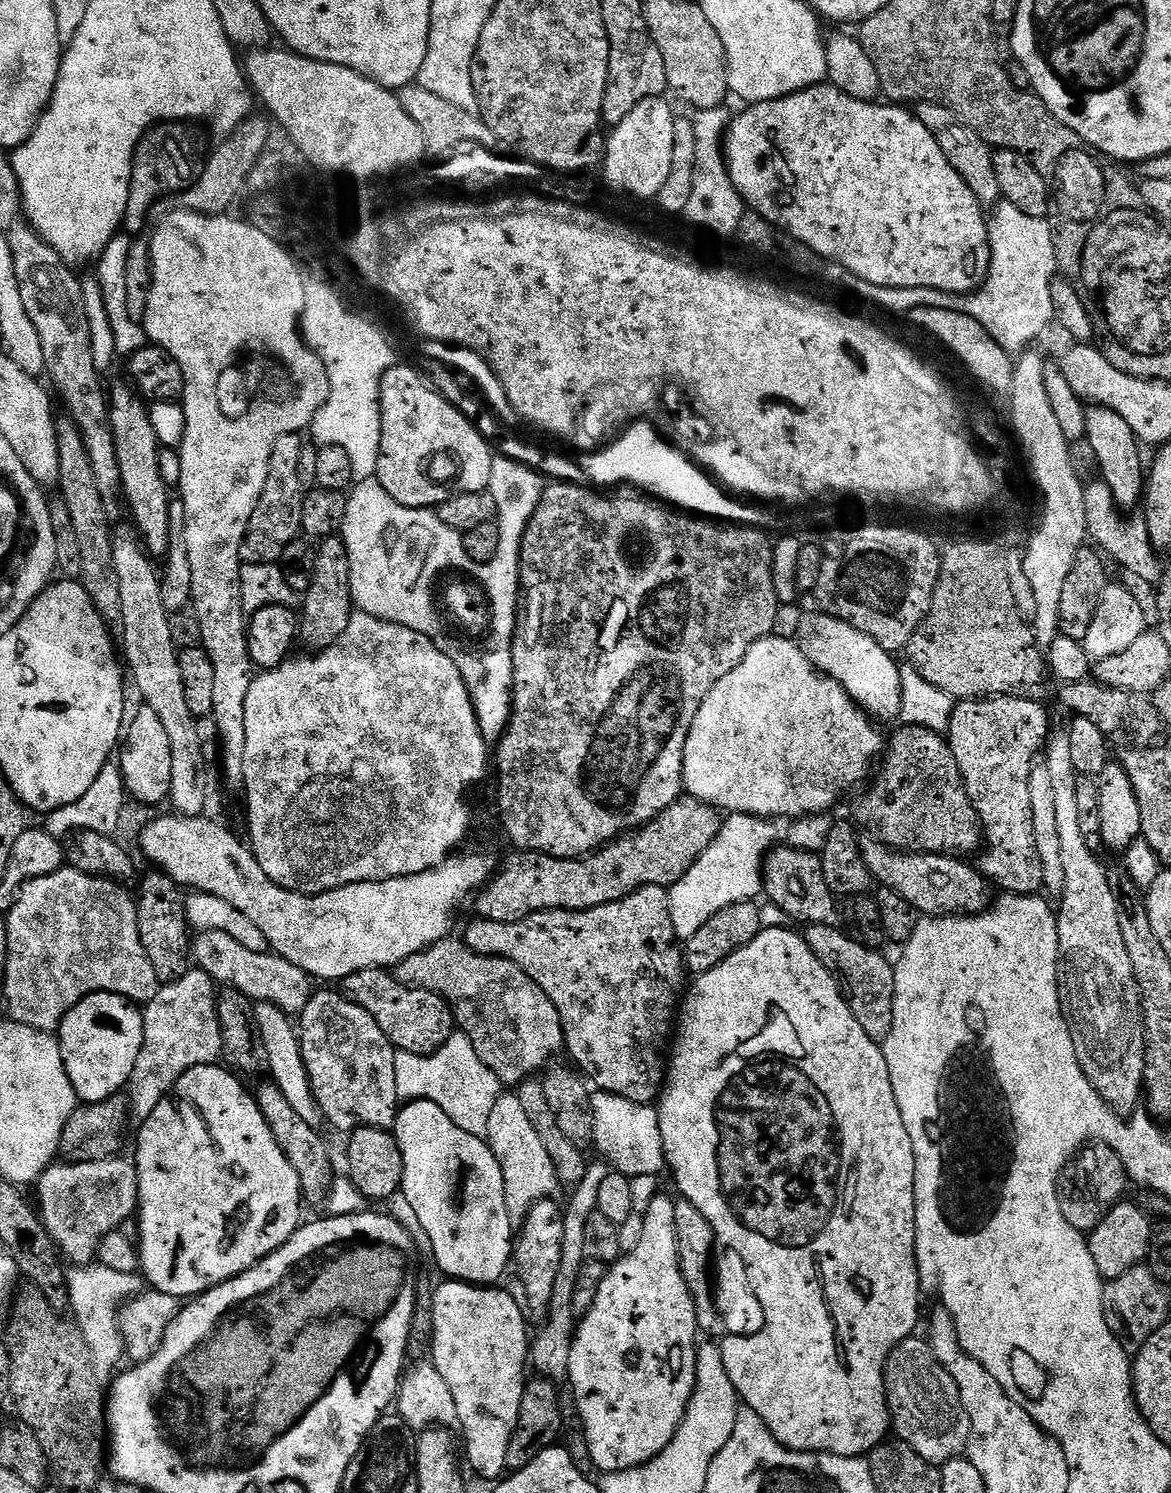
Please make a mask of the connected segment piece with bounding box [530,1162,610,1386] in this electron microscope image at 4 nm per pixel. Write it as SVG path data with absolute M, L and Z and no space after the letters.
M589 1163L586 1170L586 1178L582 1178L580 1184L575 1185L572 1197L568 1200L568 1208L563 1209L564 1237L562 1238L562 1266L558 1266L558 1282L554 1284L554 1298L548 1307L548 1315L543 1321L544 1326L540 1333L535 1333L530 1344L530 1364L537 1368L539 1375L546 1380L552 1380L557 1386L563 1385L568 1378L570 1370L570 1350L574 1350L576 1341L576 1329L578 1317L574 1314L574 1290L578 1286L580 1269L586 1260L584 1247L584 1231L586 1222L596 1211L596 1199L598 1198L598 1186L608 1177L610 1168L607 1163Z

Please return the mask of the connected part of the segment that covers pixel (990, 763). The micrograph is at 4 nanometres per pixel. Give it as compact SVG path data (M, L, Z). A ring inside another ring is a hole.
M1022 696L961 700L946 731L968 797L980 815L986 848L988 844L988 853L978 861L978 867L997 889L1018 896L1031 896L1044 888L1028 781L1036 755L1048 740L1048 712L1038 701Z

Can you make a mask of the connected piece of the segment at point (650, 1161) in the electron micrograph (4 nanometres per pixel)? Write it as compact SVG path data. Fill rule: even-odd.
M596 1090L592 1092L592 1113L594 1144L604 1151L603 1159L615 1171L623 1172L629 1178L656 1176L665 1171L660 1113L652 1104L635 1104L621 1096Z

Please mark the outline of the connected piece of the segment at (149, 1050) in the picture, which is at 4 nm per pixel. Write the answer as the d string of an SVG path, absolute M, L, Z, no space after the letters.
M193 967L182 978L165 983L152 1000L143 1009L144 1041L142 1050L138 1054L138 1062L134 1062L134 1074L130 1081L130 1099L132 1101L132 1120L143 1122L150 1118L154 1110L158 1110L158 1102L167 1098L173 1086L192 1068L216 1064L224 1054L224 1039L218 1020L216 1002L218 999L218 985L210 974L201 968Z

